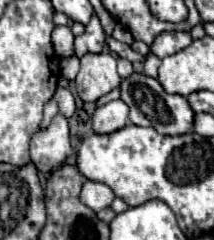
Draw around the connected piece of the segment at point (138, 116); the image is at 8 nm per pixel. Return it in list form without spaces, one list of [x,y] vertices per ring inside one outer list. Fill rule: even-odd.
[[[134,73],[130,79],[122,81],[120,99],[130,107],[130,119],[134,125],[152,125],[160,135],[184,135],[194,127],[194,111],[186,97],[170,95],[162,89],[162,85],[146,75]]]

